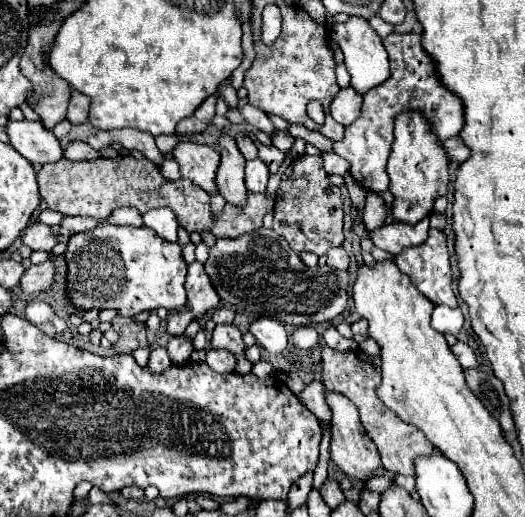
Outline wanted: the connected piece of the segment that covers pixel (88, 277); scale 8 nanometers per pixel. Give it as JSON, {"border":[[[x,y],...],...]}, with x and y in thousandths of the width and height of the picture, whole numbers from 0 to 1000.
{"border":[[[190,437],[168,449],[137,453],[130,464],[130,480],[122,487],[122,503],[130,515],[130,545],[126,573],[130,588],[149,600],[202,600],[213,596],[229,611],[255,611],[274,600],[343,600],[354,588],[354,507],[347,503],[347,480],[339,468],[309,464],[293,445],[270,437]]]}

